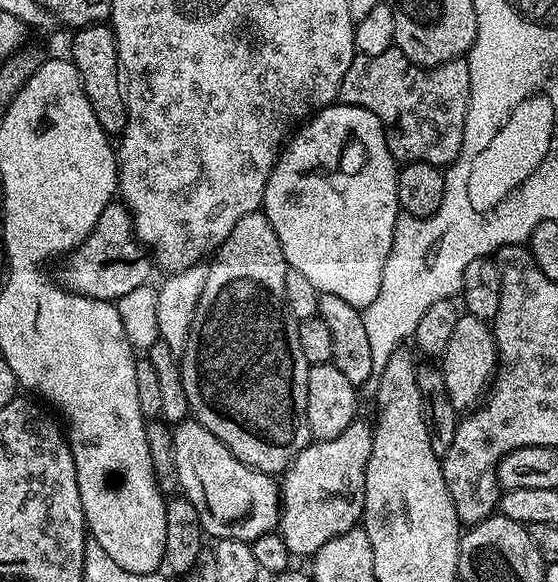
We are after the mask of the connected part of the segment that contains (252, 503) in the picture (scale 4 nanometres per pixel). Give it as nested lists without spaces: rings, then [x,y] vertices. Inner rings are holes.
[[[195,418],[175,424],[172,433],[174,465],[178,465],[180,491],[198,509],[205,536],[213,540],[237,539],[243,543],[276,531],[282,514],[280,488],[273,476],[246,465]]]

